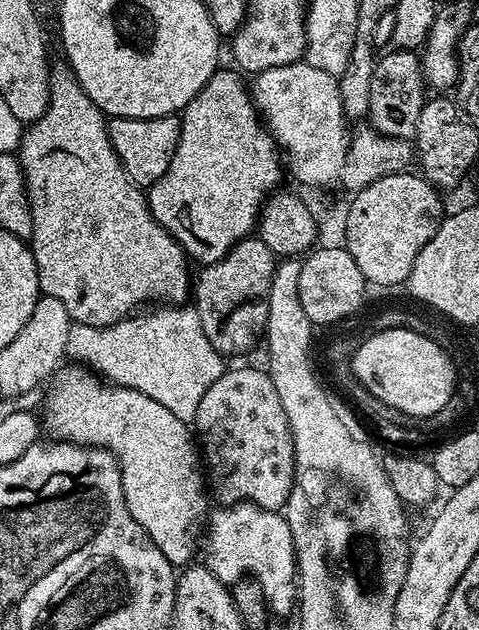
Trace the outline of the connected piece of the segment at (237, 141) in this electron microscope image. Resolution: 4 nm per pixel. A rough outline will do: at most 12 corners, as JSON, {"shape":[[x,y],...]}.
{"shape":[[237,69],[180,111],[152,216],[198,264],[284,178]]}

